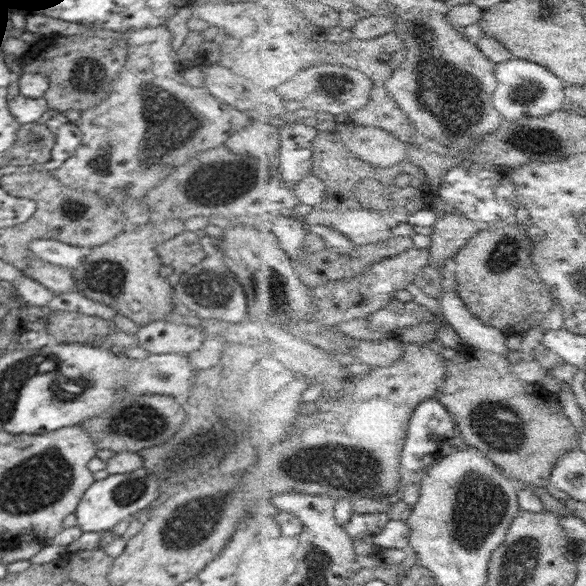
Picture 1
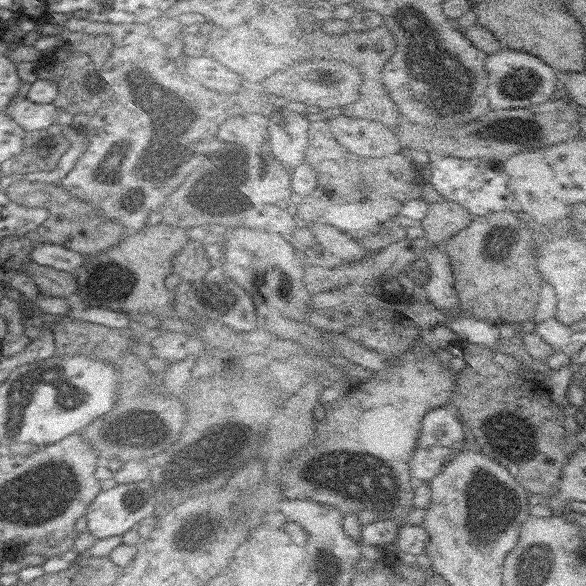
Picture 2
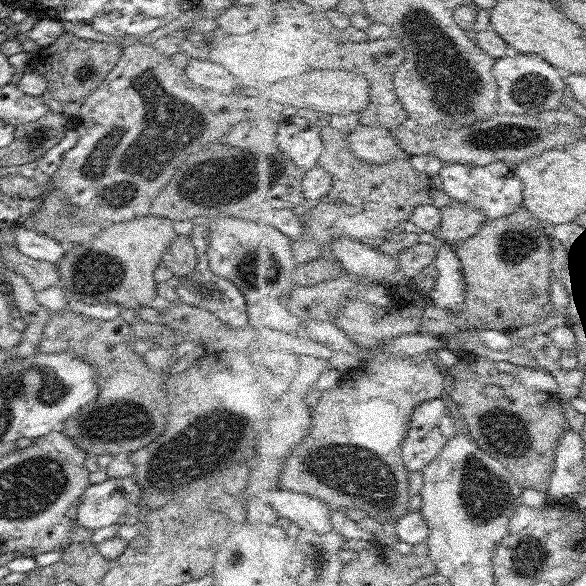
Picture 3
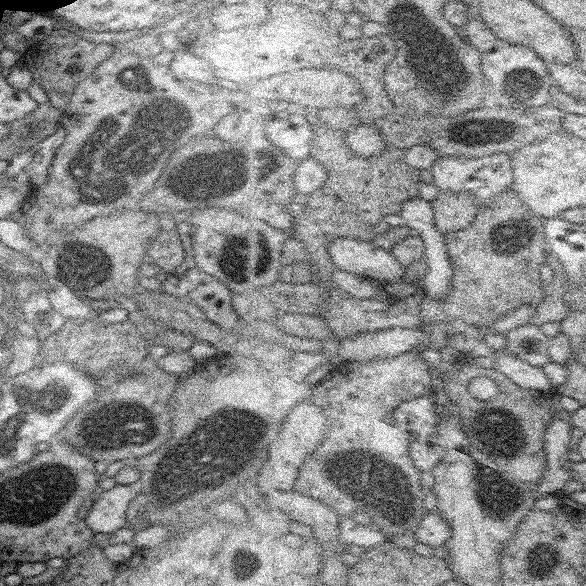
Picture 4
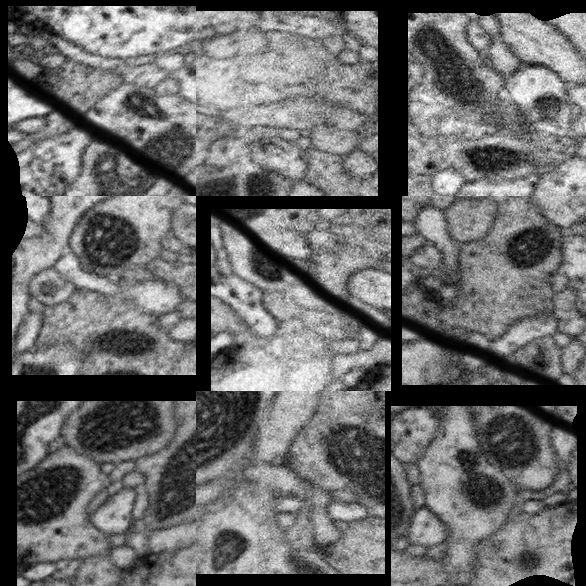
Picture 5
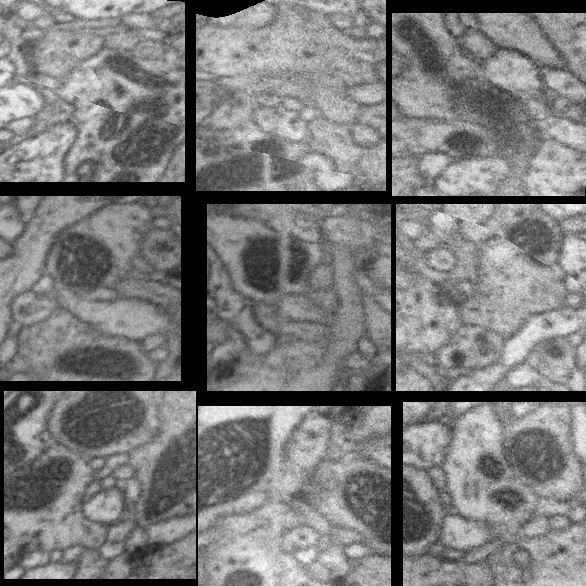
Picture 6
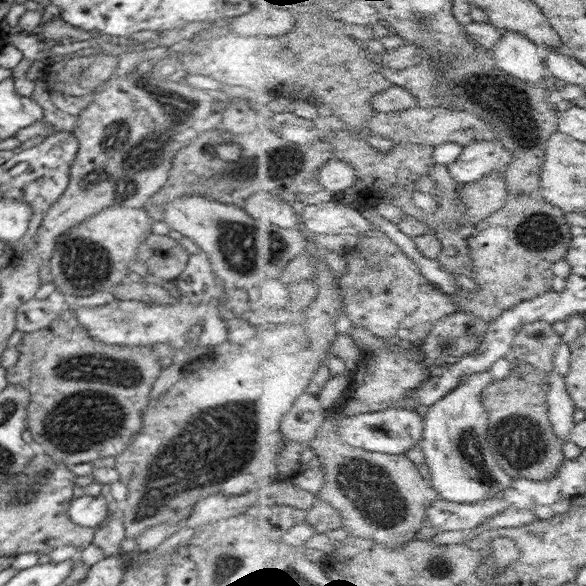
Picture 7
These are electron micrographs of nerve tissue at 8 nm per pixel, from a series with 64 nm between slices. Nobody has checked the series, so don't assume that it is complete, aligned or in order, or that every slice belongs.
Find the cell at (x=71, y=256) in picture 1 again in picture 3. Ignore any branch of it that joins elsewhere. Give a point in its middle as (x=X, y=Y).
(x=35, y=245)

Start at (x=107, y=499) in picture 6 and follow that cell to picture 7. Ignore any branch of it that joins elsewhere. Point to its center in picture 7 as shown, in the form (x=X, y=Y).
(x=90, y=511)

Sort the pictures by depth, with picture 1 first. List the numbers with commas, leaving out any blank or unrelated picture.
1, 2, 3, 4, 5, 6, 7

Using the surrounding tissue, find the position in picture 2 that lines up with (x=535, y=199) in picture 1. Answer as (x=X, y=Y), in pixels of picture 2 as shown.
(x=526, y=191)

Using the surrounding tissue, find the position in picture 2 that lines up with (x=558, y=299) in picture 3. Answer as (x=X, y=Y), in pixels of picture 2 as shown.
(x=549, y=291)

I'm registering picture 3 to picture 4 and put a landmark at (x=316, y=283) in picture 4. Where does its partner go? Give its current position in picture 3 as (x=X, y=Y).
(x=327, y=287)

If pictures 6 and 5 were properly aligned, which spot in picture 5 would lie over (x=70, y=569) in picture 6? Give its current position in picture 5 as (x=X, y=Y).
(x=76, y=579)

